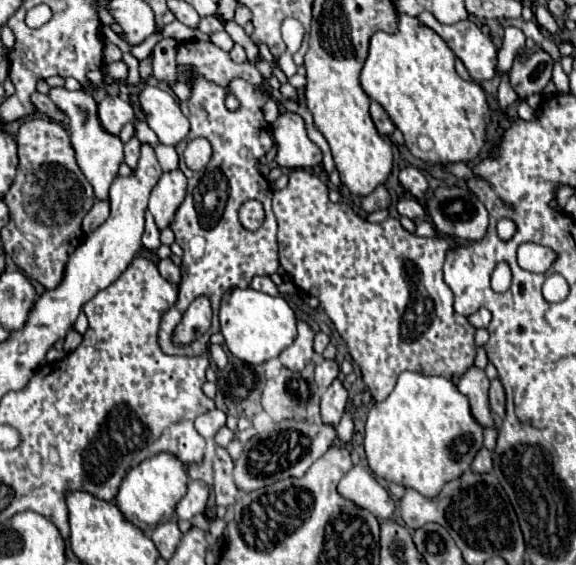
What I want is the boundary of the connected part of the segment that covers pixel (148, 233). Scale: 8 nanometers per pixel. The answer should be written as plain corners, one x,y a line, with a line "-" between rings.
146,210
146,230
144,230
144,236
142,236
142,246
144,246
146,250
150,250
150,252
156,252
160,244
162,244
162,242
160,242
160,232
158,232
158,228
156,228
156,224
154,224
154,218
152,218
150,212

